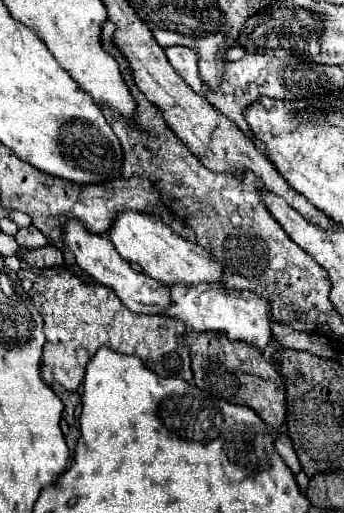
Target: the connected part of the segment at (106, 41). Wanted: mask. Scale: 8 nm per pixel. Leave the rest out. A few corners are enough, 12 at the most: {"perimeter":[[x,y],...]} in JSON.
{"perimeter":[[106,22],[102,28],[102,44],[122,70],[122,76],[130,88],[134,86],[132,70],[126,56],[114,44],[116,24]]}

